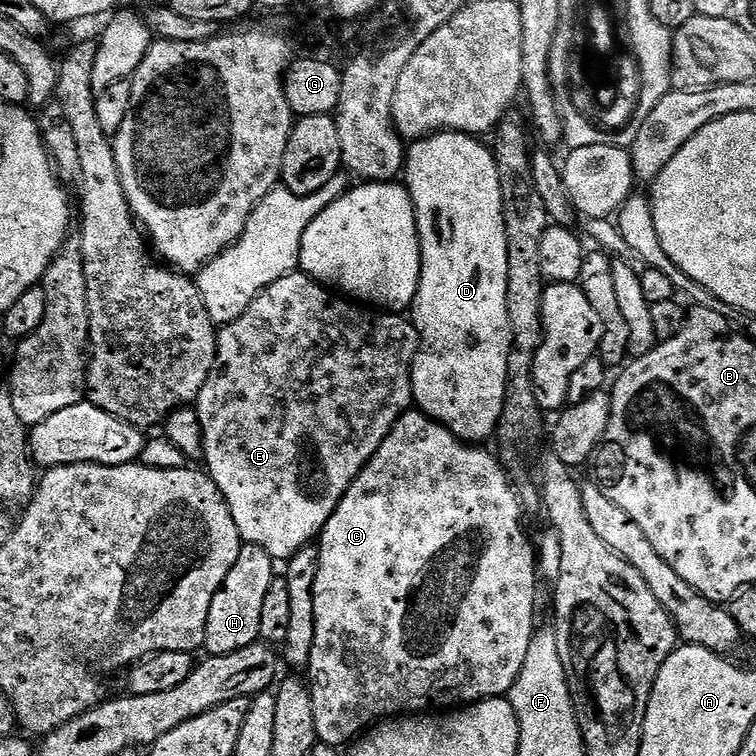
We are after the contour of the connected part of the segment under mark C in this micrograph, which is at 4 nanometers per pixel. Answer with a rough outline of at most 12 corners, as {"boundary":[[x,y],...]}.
{"boundary":[[419,410],[318,537],[319,743],[509,695],[537,549]]}

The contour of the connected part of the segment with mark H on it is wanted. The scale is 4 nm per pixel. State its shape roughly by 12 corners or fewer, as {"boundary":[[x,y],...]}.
{"boundary":[[244,544],[210,602],[203,651],[260,640],[274,561]]}

